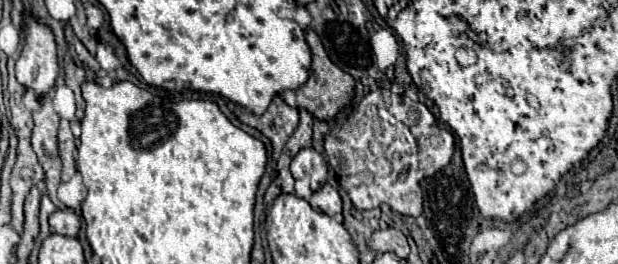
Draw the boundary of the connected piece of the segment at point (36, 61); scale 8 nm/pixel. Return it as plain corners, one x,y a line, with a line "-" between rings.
26,16
26,44
16,60
16,78
38,98
54,88
58,76
56,42
48,26

